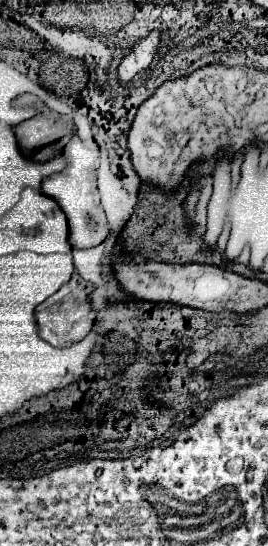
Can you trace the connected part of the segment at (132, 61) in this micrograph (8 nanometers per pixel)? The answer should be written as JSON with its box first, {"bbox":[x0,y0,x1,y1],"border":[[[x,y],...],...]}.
{"bbox":[118,30,160,82],"border":[[[158,30],[150,32],[150,36],[146,36],[144,40],[140,40],[122,60],[120,68],[118,68],[118,80],[120,82],[128,82],[136,72],[148,68],[148,64],[152,62],[156,50],[158,50],[160,38],[158,38]]]}

